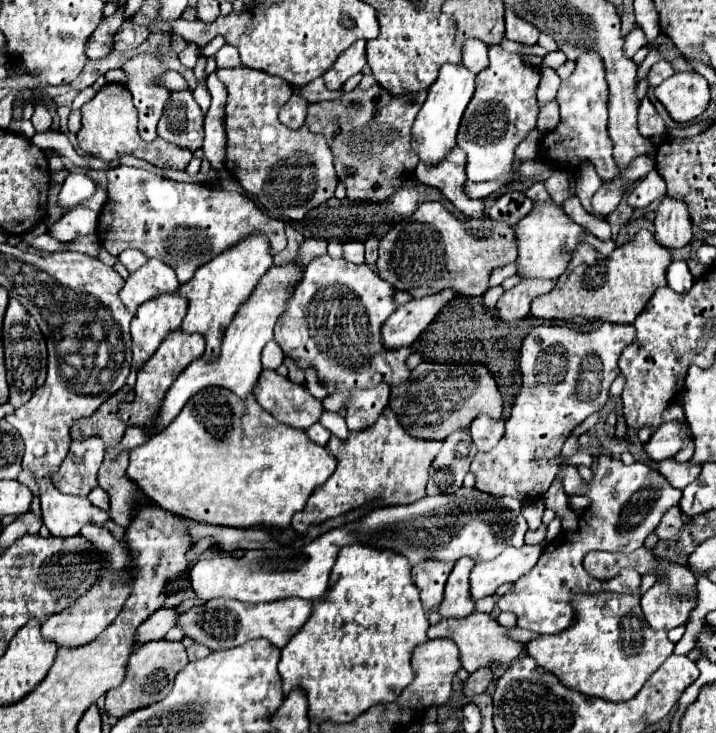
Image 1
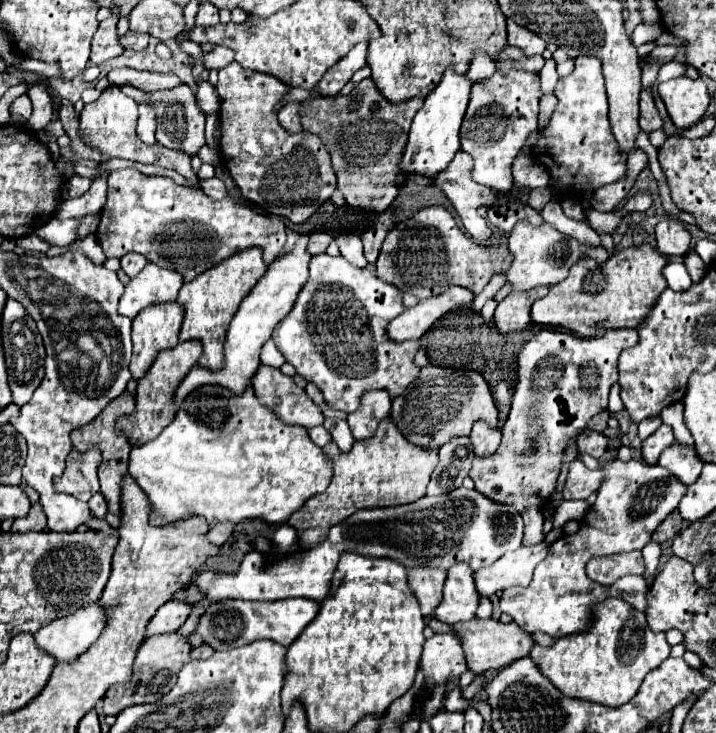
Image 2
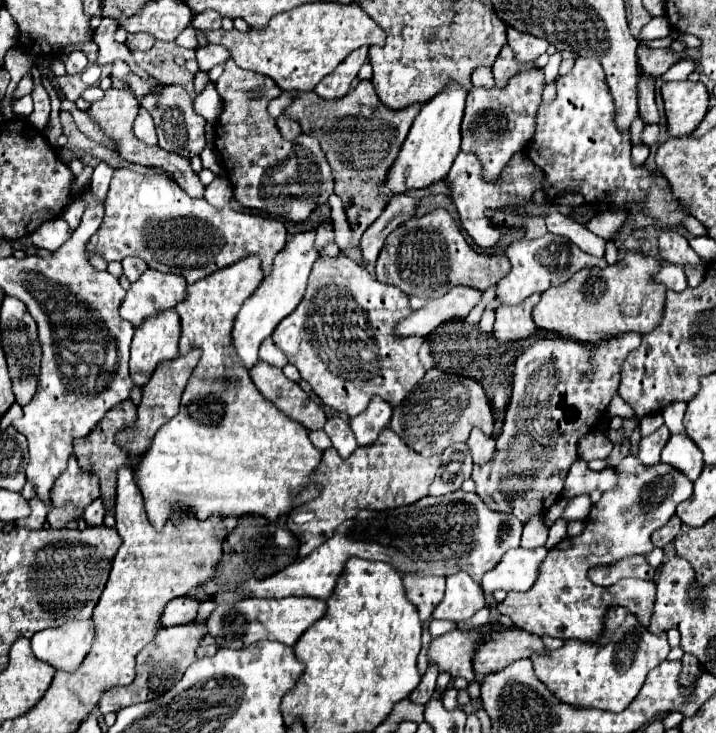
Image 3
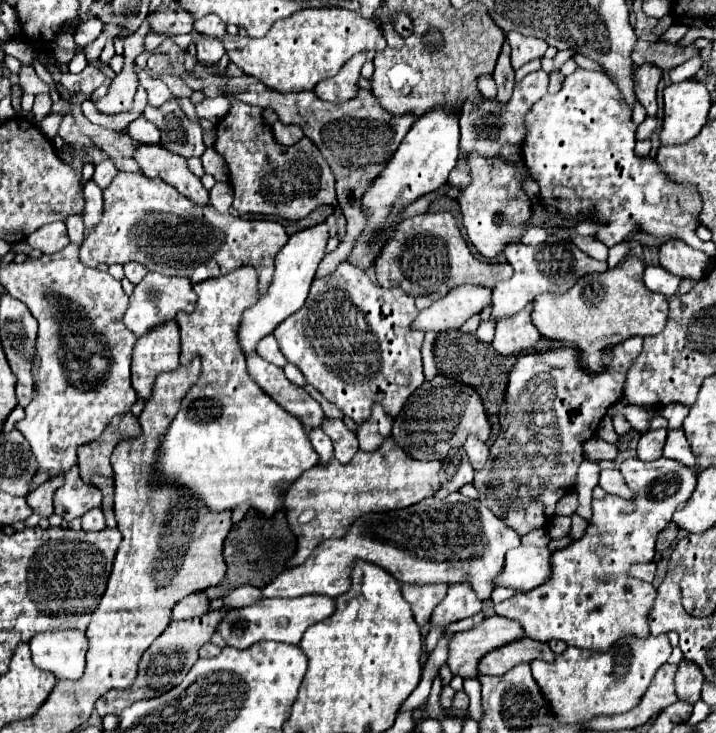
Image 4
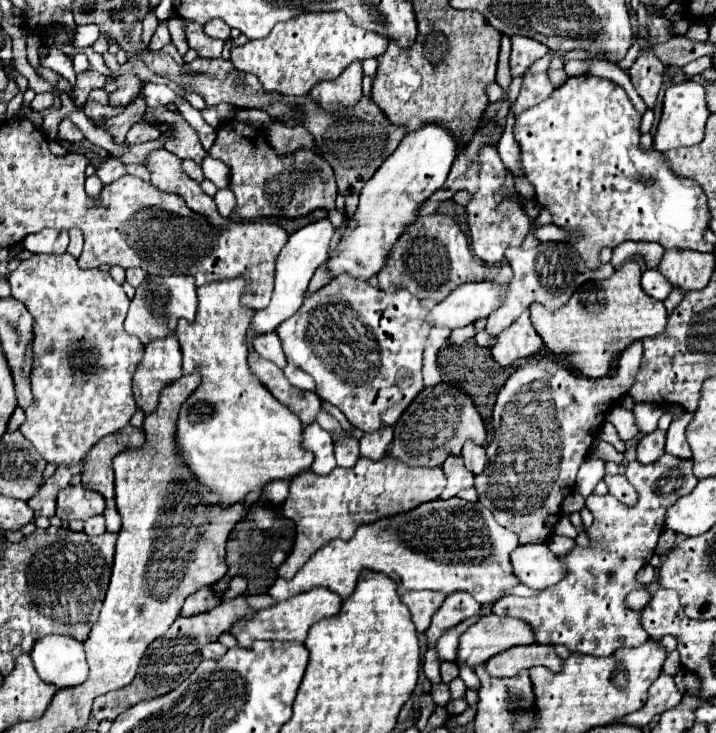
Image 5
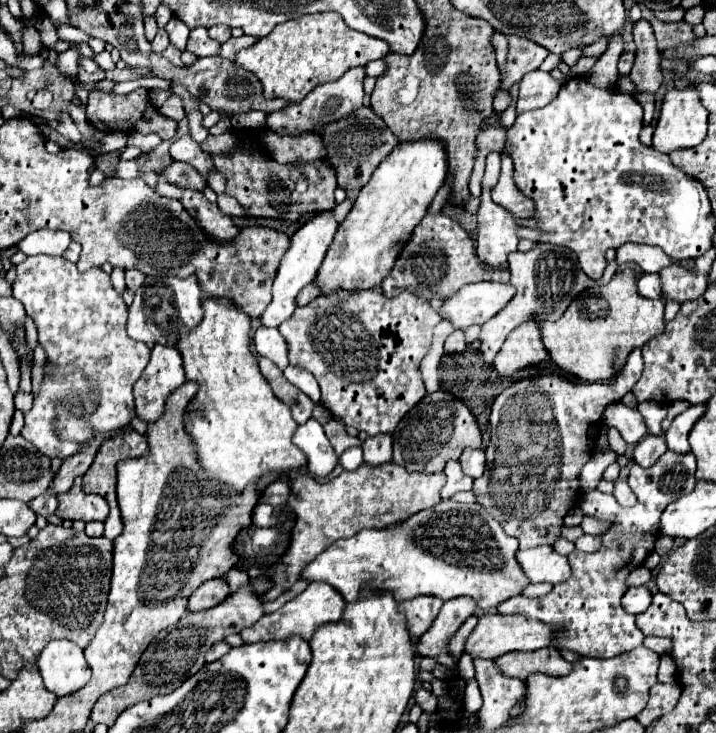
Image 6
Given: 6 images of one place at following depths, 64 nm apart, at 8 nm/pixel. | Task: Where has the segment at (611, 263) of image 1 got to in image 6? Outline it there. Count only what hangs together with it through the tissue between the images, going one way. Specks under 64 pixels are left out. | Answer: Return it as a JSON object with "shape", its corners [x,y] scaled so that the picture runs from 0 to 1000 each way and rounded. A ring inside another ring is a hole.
{"shape":[[[872,368],[869,374],[866,371],[858,374],[858,379],[841,393],[816,396],[793,417],[793,423],[785,428],[785,434],[779,439],[754,439],[754,450],[757,450],[760,472],[768,480],[768,488],[782,505],[788,505],[816,521],[858,518],[866,510],[869,499],[874,497],[877,483],[885,475],[897,475],[908,461],[927,453],[927,412],[897,407],[888,398],[888,379],[885,379],[883,368]]]}

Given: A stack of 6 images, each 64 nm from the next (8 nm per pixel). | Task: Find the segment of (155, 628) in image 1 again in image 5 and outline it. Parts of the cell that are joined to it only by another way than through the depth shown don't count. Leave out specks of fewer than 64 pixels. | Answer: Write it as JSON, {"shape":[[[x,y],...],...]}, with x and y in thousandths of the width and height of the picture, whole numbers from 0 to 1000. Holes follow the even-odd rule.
{"shape":[[[285,799],[260,816],[254,827],[254,840],[271,840],[271,838],[291,835],[302,829],[307,821],[310,821],[310,813],[304,813],[296,799]]]}

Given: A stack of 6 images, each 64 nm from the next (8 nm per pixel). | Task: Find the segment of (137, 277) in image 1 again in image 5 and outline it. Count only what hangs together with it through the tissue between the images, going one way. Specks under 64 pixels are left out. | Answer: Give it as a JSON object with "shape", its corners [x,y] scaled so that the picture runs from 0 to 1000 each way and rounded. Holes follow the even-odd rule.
{"shape":[[[204,377],[204,382],[190,393],[190,404],[182,412],[182,423],[176,431],[176,453],[184,458],[193,458],[198,469],[207,469],[218,461],[232,461],[246,450],[246,442],[251,434],[268,439],[274,431],[277,407],[274,407],[274,387],[271,379],[260,377],[232,377],[232,379],[212,379]]]}

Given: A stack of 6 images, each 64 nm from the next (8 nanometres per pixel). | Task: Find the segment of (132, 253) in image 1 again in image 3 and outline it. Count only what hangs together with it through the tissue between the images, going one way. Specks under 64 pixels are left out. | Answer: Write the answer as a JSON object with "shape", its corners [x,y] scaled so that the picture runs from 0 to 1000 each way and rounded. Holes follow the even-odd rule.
{"shape":[[[173,352],[170,363],[173,363],[173,377],[182,385],[190,385],[207,368],[207,363],[198,357],[198,352]]]}

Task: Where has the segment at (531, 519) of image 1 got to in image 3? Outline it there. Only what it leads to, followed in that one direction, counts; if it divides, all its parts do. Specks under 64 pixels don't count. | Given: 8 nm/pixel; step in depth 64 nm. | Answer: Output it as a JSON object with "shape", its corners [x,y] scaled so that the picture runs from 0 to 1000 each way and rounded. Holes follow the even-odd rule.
{"shape":[[[743,707],[729,726],[729,745],[732,748],[749,748],[749,745],[760,745],[765,734],[765,720],[760,718],[757,707]]]}

